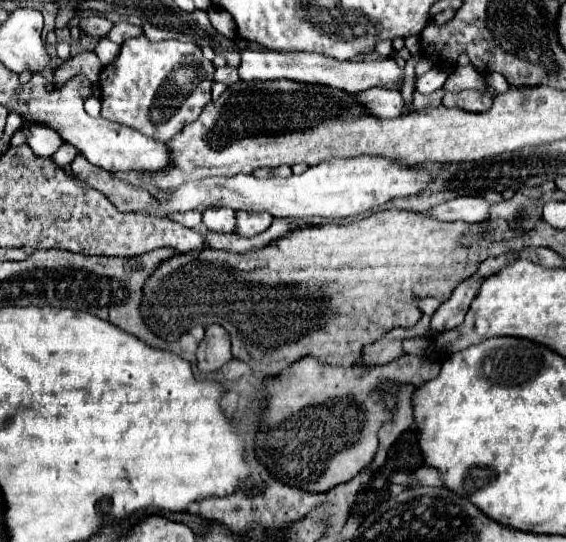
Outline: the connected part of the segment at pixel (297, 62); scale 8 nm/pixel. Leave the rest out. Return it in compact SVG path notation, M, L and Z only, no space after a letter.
M238 39L238 46L243 50L238 67L242 81L272 81L272 79L290 79L302 83L322 83L350 93L362 93L370 87L384 89L402 89L404 69L396 65L392 57L380 61L338 61L320 53L278 53L278 51L253 51L244 39Z

